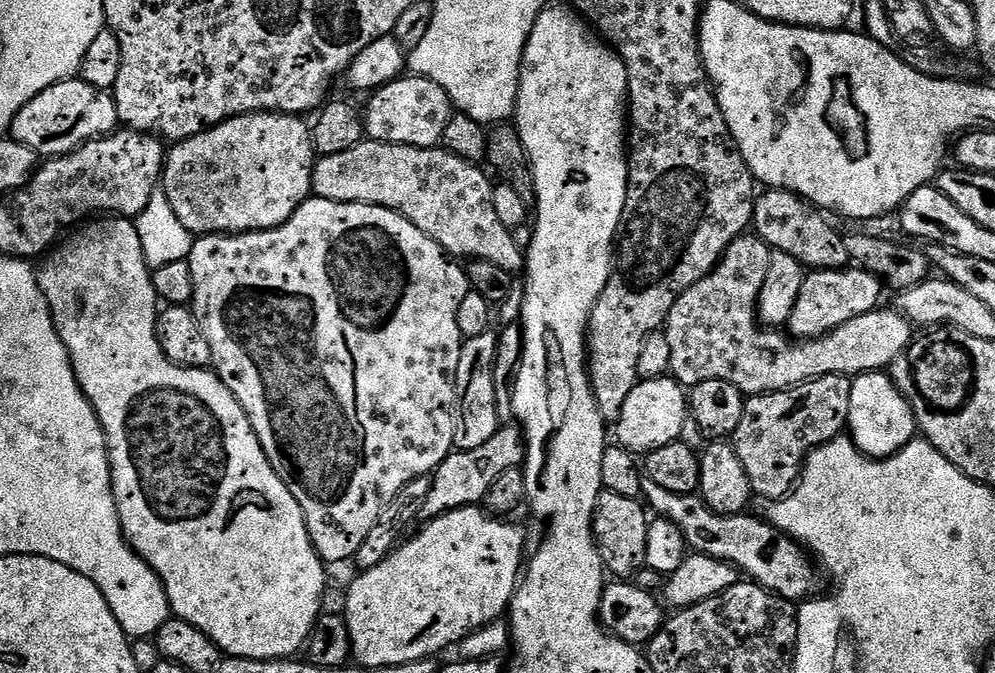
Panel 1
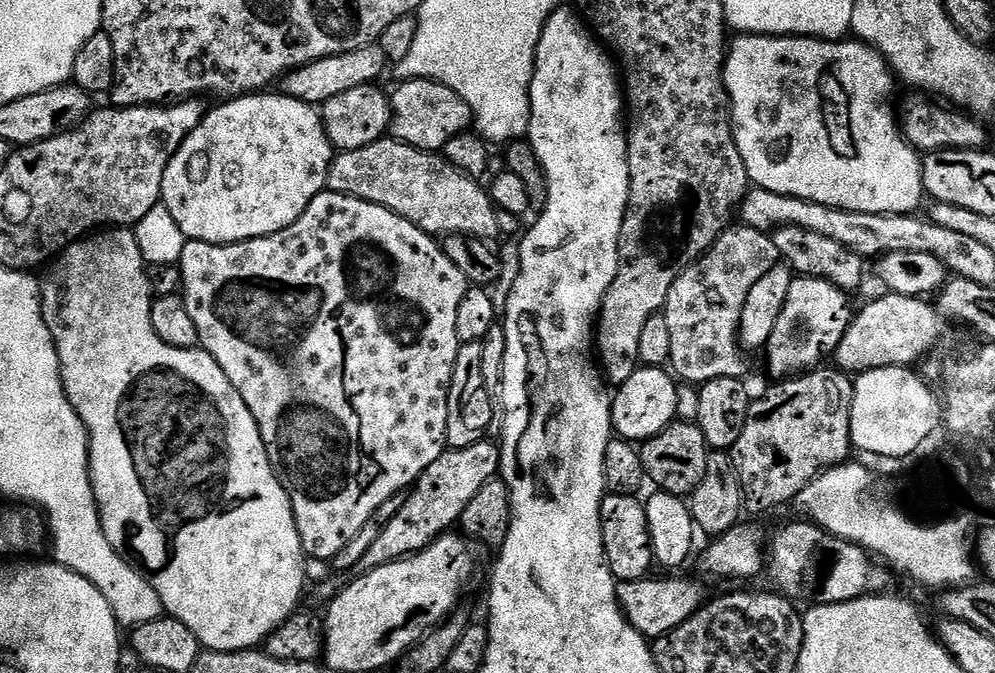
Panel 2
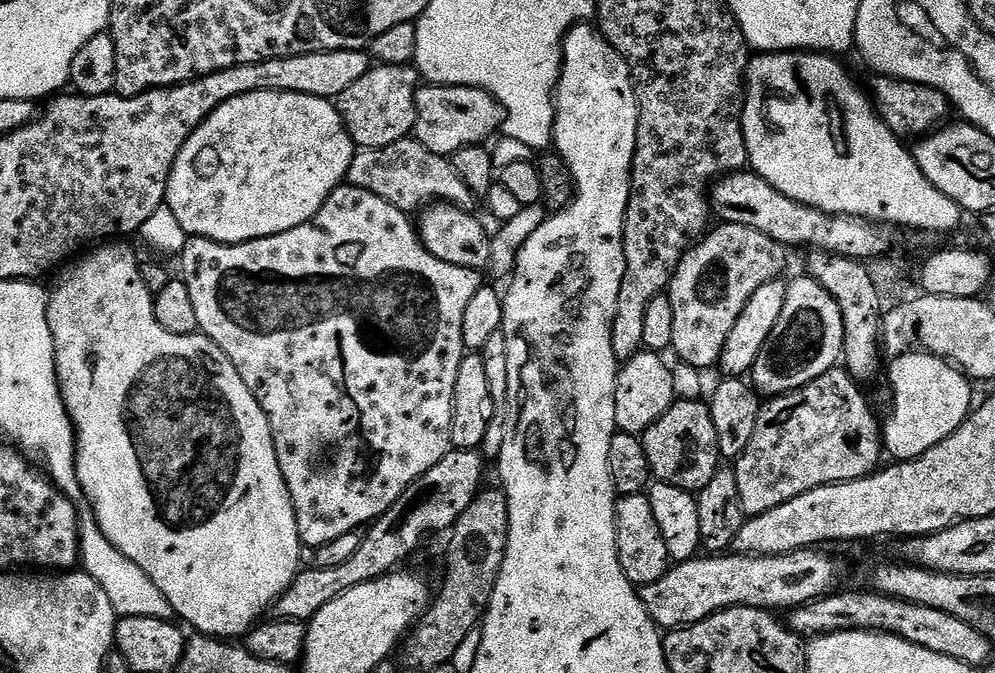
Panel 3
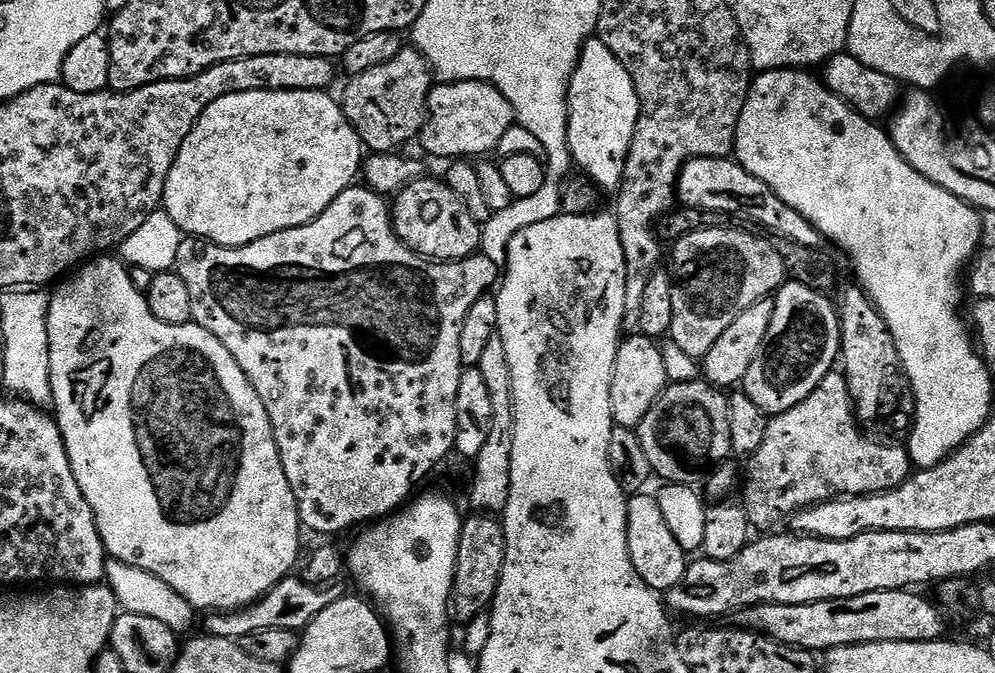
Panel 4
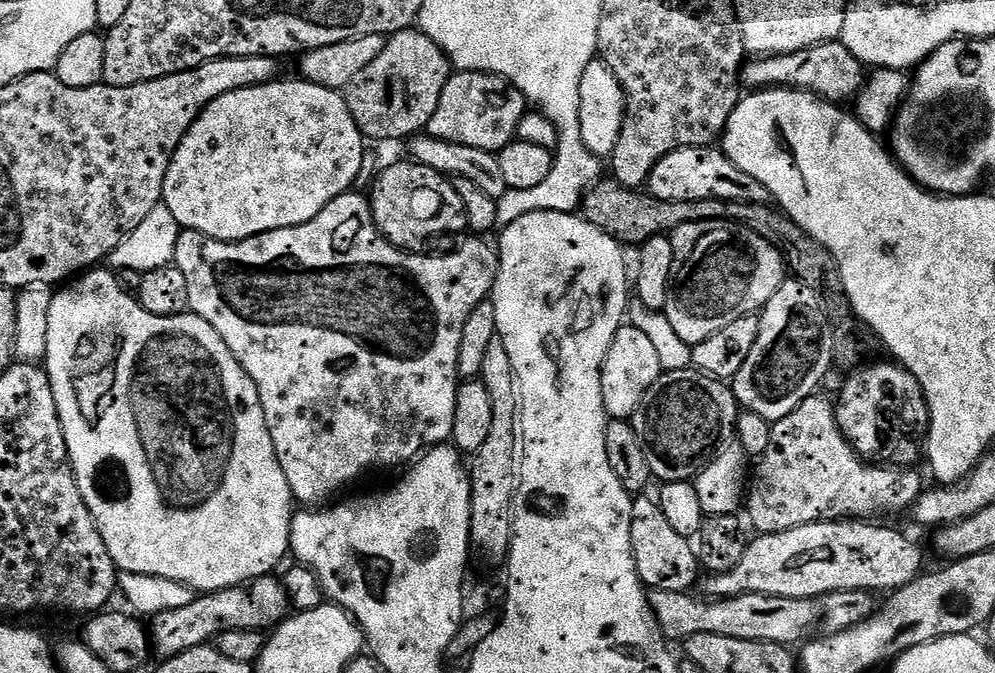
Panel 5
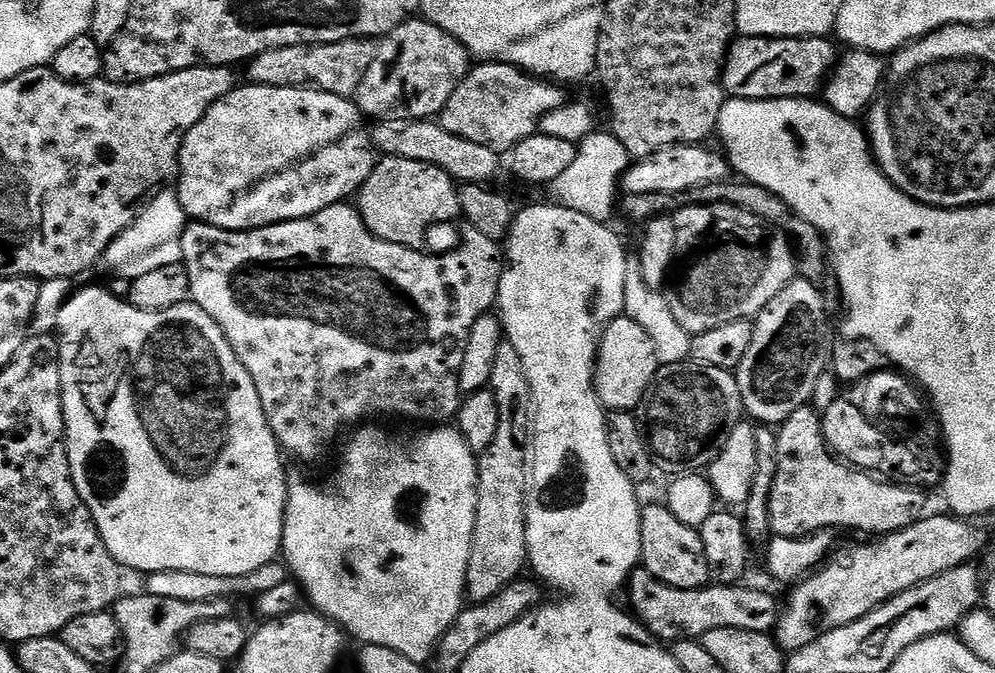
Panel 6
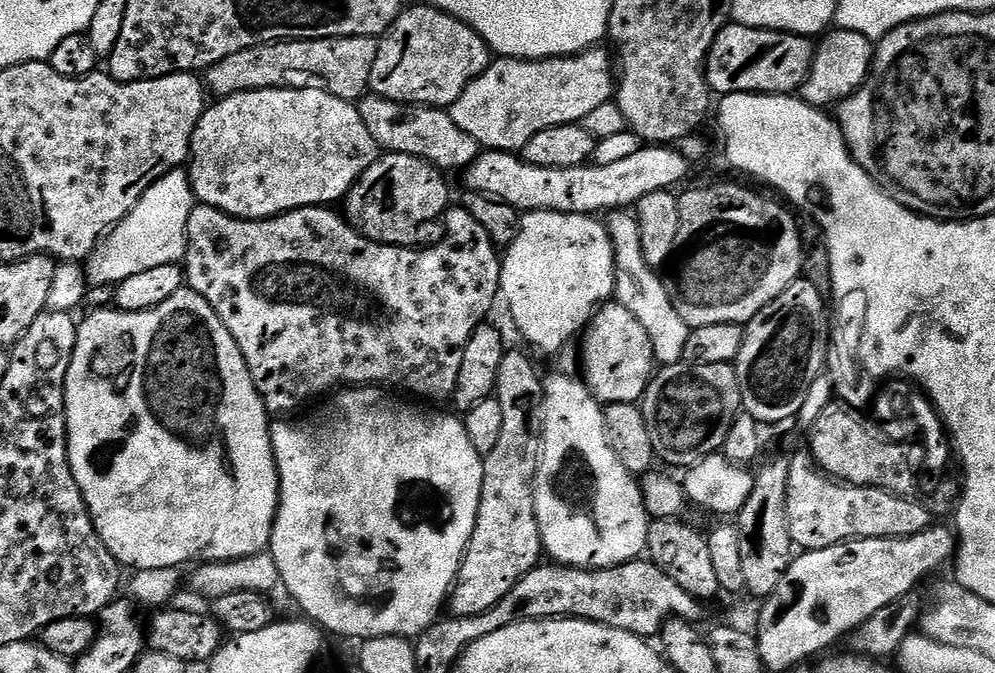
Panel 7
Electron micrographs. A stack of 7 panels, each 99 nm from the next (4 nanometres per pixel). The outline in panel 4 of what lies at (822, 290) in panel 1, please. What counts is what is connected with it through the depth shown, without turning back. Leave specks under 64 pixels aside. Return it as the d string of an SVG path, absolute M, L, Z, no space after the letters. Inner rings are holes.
M785 282L780 285L778 291L775 293L774 299L772 300L772 317L770 318L770 326L766 330L766 338L762 342L762 346L758 350L758 354L754 358L754 362L750 362L750 370L746 370L744 375L744 383L742 390L750 399L753 400L754 406L758 406L763 410L765 414L775 414L778 412L785 412L790 410L794 406L798 406L798 402L802 402L808 395L820 385L822 378L828 372L833 371L834 365L837 363L840 354L840 317L837 309L828 301L829 297L823 292L815 292L810 290L810 286L805 284L797 284L795 282Z

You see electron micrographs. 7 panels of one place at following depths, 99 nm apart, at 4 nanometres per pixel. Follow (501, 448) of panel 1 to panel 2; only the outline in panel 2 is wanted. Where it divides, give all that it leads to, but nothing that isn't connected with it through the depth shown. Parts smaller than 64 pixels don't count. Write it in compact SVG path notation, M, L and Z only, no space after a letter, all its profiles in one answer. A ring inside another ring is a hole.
M485 438L474 442L474 446L448 448L440 455L438 462L426 466L424 473L404 496L398 514L394 514L394 518L378 534L374 546L366 550L355 571L360 574L373 572L390 562L403 560L405 556L414 556L423 548L429 548L439 536L455 529L462 518L462 510L470 506L474 494L478 494L486 482L497 479L500 471L500 446L490 441Z

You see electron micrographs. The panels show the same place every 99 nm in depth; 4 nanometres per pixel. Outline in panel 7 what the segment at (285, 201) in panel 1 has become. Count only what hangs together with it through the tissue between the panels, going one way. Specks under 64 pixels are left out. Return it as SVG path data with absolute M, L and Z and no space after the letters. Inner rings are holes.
M267 88L257 92L243 92L226 96L215 101L216 105L205 107L192 135L192 151L190 163L186 171L192 180L192 194L199 203L237 216L240 220L269 220L272 216L280 216L283 212L293 212L296 208L315 208L332 206L343 201L348 191L356 185L356 179L363 174L378 158L377 146L370 136L362 120L357 105L351 100L343 100L329 92L310 90L309 88Z

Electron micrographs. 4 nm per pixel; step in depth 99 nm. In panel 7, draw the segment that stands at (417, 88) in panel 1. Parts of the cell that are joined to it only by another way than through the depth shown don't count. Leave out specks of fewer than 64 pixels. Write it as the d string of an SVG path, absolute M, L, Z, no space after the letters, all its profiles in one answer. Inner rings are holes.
M604 46L587 48L576 56L551 56L545 60L518 60L515 58L496 58L488 69L458 94L450 109L455 125L474 138L479 147L493 152L519 153L542 130L550 126L579 124L592 110L611 101L614 96L614 60L608 57Z

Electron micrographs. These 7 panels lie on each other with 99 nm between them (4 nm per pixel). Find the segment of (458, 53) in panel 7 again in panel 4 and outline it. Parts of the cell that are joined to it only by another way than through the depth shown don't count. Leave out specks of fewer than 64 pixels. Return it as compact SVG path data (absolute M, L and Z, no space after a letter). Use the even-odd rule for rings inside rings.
M401 47L400 52L394 54L394 58L390 58L388 62L382 62L380 66L351 77L347 82L349 84L344 88L342 107L350 126L354 126L354 130L360 135L360 143L365 149L373 153L394 152L403 149L407 140L417 139L420 128L424 125L424 114L428 111L428 94L434 87L434 73L415 47Z

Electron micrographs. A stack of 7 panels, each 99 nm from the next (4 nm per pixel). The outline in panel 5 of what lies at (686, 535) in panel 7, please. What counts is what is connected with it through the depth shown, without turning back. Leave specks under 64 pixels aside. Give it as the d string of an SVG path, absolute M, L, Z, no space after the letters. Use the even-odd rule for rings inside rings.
M640 494L632 502L632 521L630 522L630 542L640 583L648 590L674 590L687 592L697 587L702 576L697 549L687 536L678 534L674 526L662 514L659 503L648 494Z

